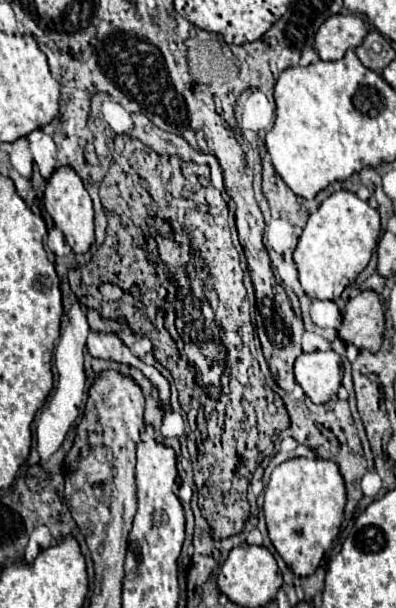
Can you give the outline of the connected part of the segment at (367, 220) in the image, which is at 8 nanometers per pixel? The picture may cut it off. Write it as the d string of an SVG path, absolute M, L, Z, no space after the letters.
M350 191L332 193L320 207L308 217L308 223L298 239L294 251L294 263L298 267L302 289L308 297L330 299L342 295L342 291L356 281L356 277L368 265L372 251L380 237L380 215L366 201L358 199Z

